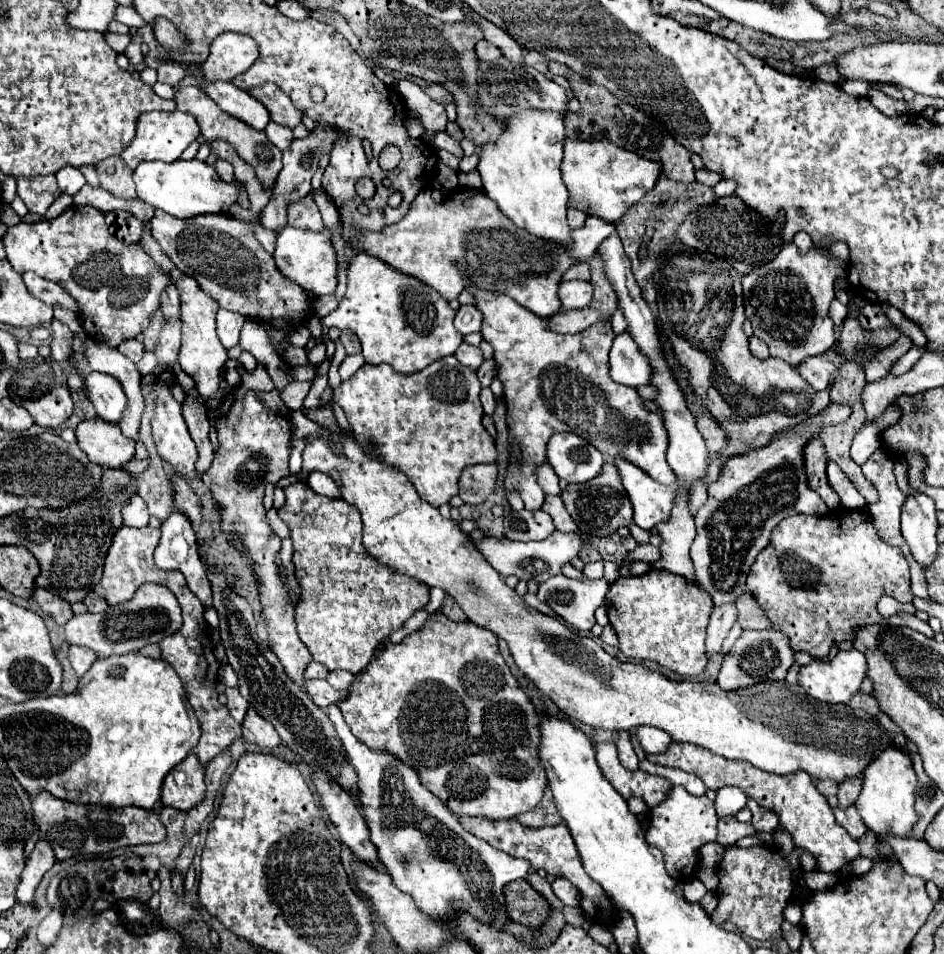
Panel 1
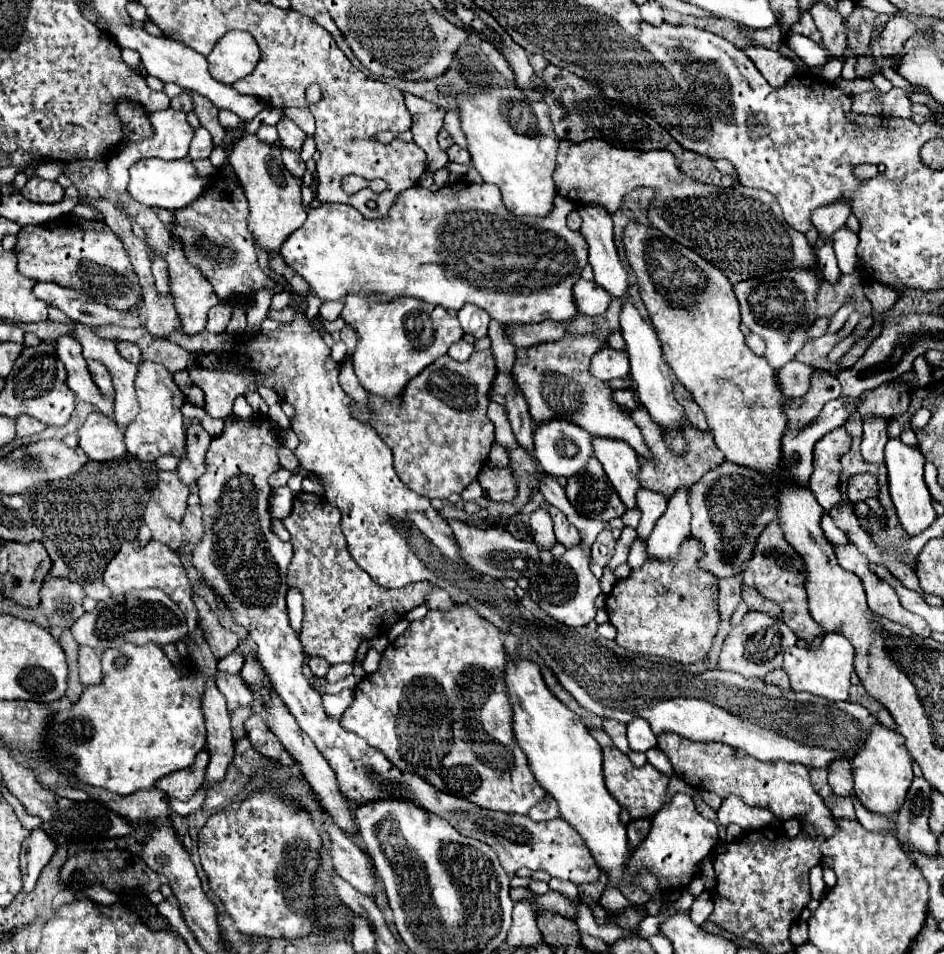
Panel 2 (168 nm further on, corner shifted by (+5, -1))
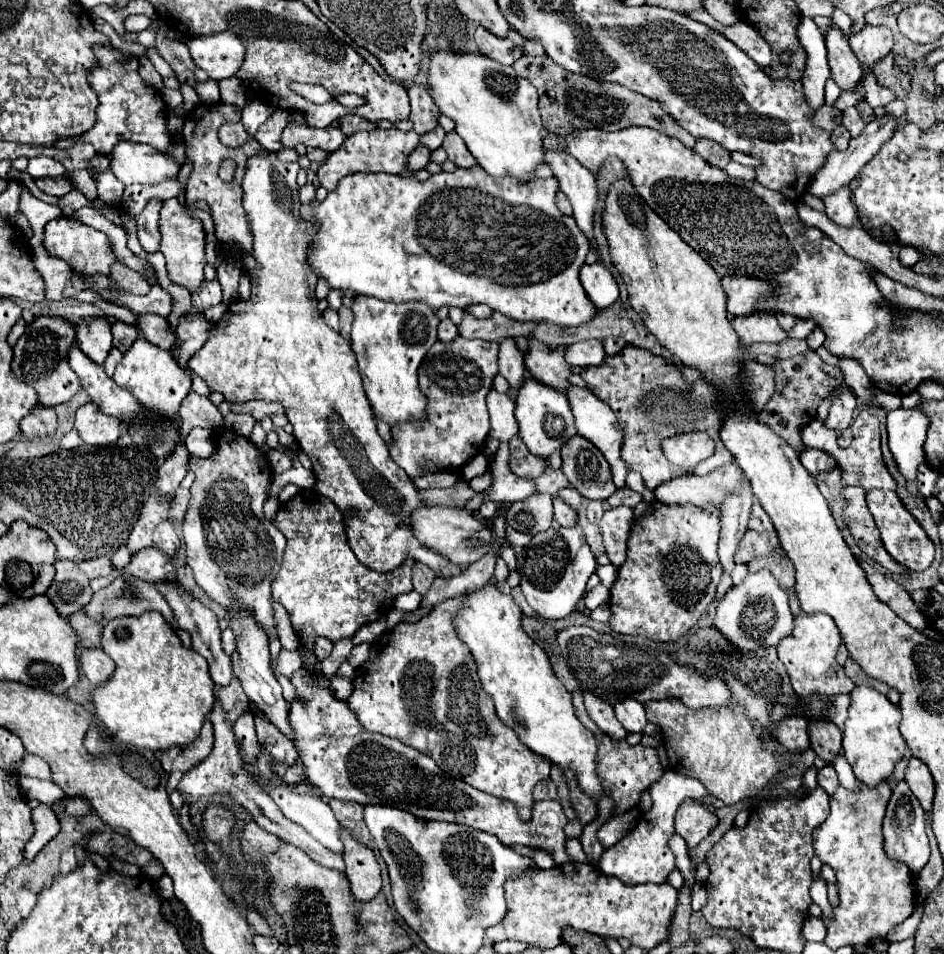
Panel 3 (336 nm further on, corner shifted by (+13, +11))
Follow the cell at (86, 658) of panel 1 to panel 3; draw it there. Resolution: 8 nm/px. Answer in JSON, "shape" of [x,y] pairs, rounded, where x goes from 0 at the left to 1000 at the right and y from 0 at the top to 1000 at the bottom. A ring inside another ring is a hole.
{"shape":[[[105,678],[88,680],[84,693],[86,693],[86,703],[96,714],[99,720],[113,714],[120,705],[120,699],[122,699],[122,695]]]}

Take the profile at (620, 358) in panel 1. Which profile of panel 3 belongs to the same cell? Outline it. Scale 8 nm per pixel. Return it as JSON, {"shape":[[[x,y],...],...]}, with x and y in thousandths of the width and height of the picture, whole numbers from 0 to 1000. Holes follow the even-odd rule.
{"shape":[[[622,355],[622,357],[613,357],[601,364],[599,368],[599,376],[603,383],[611,383],[611,385],[628,385],[639,381],[639,376],[643,374],[639,360],[635,355]]]}

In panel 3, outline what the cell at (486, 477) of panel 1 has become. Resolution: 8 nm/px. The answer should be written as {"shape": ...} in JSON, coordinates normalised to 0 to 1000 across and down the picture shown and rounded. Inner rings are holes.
{"shape":[[[531,464],[529,473],[520,479],[518,494],[522,498],[522,506],[516,515],[505,517],[495,527],[493,534],[497,538],[504,536],[513,525],[546,527],[546,525],[554,525],[567,517],[565,504],[552,502],[552,500],[543,498],[543,494],[539,494],[539,469],[537,469],[537,464]]]}

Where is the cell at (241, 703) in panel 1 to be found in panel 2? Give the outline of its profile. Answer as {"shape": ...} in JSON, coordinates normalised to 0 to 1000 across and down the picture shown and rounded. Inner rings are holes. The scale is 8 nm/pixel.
{"shape":[[[230,705],[230,720],[232,724],[240,731],[240,741],[243,745],[249,745],[253,741],[264,741],[268,739],[268,724],[264,718],[255,712],[255,708],[245,708],[245,705]]]}

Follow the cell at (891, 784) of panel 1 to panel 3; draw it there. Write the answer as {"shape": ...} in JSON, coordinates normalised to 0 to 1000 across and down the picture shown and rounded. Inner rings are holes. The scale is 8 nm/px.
{"shape":[[[918,718],[906,720],[901,724],[899,752],[893,764],[893,791],[904,804],[908,819],[916,821],[918,825],[929,825],[933,819],[944,817],[948,802],[961,787],[961,781],[952,768],[952,758],[954,745],[952,741],[944,739],[938,729],[925,724]]]}

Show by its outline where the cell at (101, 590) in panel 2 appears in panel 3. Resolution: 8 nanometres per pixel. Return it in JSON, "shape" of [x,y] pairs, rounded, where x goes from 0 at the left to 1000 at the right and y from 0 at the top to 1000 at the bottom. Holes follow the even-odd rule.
{"shape":[[[113,584],[86,588],[84,594],[86,594],[86,599],[88,599],[94,607],[101,607],[101,605],[113,605],[113,603],[118,601],[118,588],[115,588]]]}

